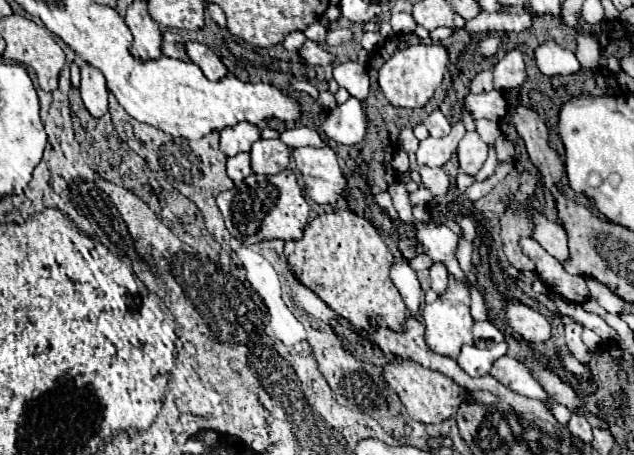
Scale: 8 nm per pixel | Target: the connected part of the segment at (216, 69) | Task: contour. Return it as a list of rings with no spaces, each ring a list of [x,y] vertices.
[[[187,43],[187,55],[195,65],[201,67],[209,81],[221,81],[227,75],[227,67],[209,47],[201,43]]]

